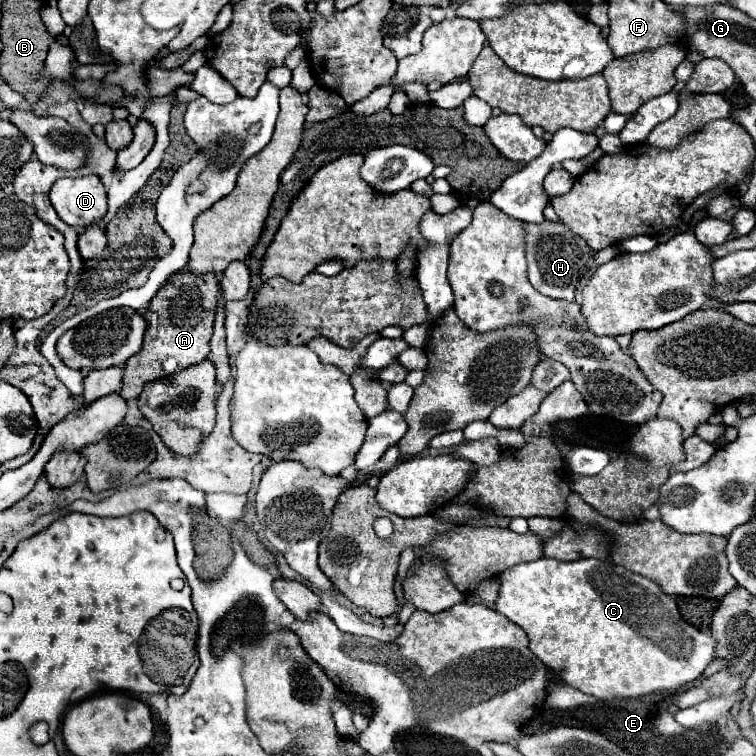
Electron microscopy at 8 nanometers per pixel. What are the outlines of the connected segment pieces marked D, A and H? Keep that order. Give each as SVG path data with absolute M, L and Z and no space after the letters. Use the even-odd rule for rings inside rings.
M96 174L56 180L50 202L58 216L76 230L100 222L106 214L106 190Z
M180 270L172 278L168 278L168 284L164 284L160 292L156 292L156 296L150 300L148 310L144 312L144 320L148 324L144 346L124 366L120 390L120 396L124 400L138 398L146 382L170 376L208 358L218 296L220 286L212 272L196 276L194 272Z
M544 220L540 224L526 224L526 252L530 284L534 284L534 288L538 288L544 296L556 300L574 302L574 288L578 280L584 276L588 266L594 266L594 252L562 222Z

